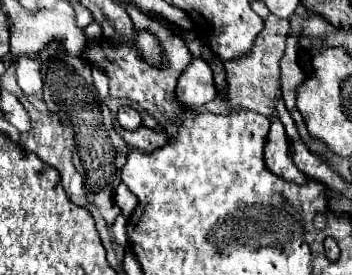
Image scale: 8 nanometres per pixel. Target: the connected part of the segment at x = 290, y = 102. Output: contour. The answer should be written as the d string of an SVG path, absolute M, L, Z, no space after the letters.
M286 41L286 53L280 61L282 69L282 99L286 109L292 113L296 109L296 91L304 83L304 73L298 65L298 47L296 41Z

